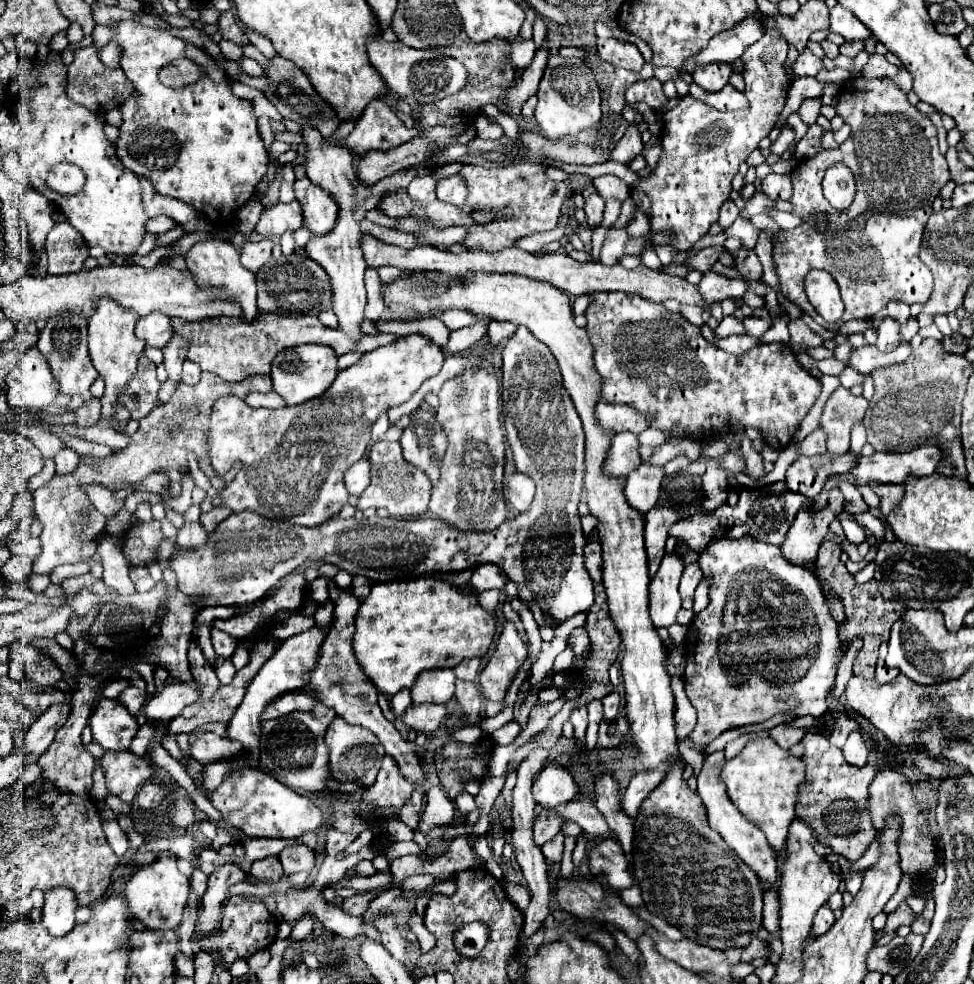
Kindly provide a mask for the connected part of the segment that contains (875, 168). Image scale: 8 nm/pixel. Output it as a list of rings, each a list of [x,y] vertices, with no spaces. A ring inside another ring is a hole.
[[[848,79],[848,81],[844,81],[844,87],[842,87],[842,91],[840,91],[840,101],[838,101],[838,105],[836,105],[836,113],[838,113],[840,117],[844,117],[844,121],[852,127],[852,135],[850,135],[838,149],[834,149],[834,151],[820,151],[816,157],[804,159],[804,161],[798,165],[798,169],[792,171],[792,187],[794,187],[792,197],[790,197],[792,213],[794,213],[794,215],[800,215],[804,223],[802,223],[800,227],[796,227],[796,229],[778,229],[776,233],[770,233],[768,229],[764,229],[764,233],[768,233],[768,237],[770,237],[770,241],[772,241],[774,271],[776,271],[776,275],[778,275],[778,279],[780,279],[780,287],[782,287],[784,297],[788,297],[792,303],[796,303],[796,305],[798,305],[806,315],[810,315],[814,321],[818,321],[818,319],[814,317],[812,305],[810,305],[810,301],[808,301],[808,297],[806,297],[806,293],[804,293],[804,277],[806,277],[808,269],[824,269],[824,271],[828,271],[828,273],[836,279],[836,283],[840,285],[842,301],[844,301],[844,305],[846,305],[846,311],[844,311],[844,315],[842,315],[840,321],[846,323],[846,321],[850,321],[850,319],[870,319],[870,317],[874,317],[874,315],[876,315],[888,301],[892,301],[892,299],[902,301],[902,303],[906,303],[906,305],[928,301],[928,297],[930,297],[930,293],[932,293],[934,281],[932,281],[930,269],[920,261],[920,247],[922,247],[922,237],[924,237],[924,229],[926,229],[928,217],[932,215],[932,199],[938,197],[940,189],[952,179],[952,175],[950,175],[946,157],[938,151],[938,139],[936,139],[936,129],[934,129],[934,125],[930,123],[930,119],[928,119],[924,113],[920,113],[914,105],[910,105],[910,101],[906,99],[906,93],[904,93],[892,79]],[[832,163],[844,163],[844,165],[848,165],[848,167],[852,169],[852,173],[854,173],[854,179],[856,179],[856,199],[854,199],[854,203],[852,203],[852,207],[844,209],[840,215],[834,215],[834,207],[832,207],[828,201],[824,201],[824,197],[822,197],[822,187],[820,187],[820,185],[822,185],[822,177],[824,177],[826,169],[828,169]],[[894,203],[900,203],[900,209],[902,209],[900,215],[882,213],[882,211],[888,211],[888,205],[894,205]],[[818,211],[822,211],[822,213],[826,211],[826,213],[828,213],[828,231],[826,231],[826,233],[816,233],[816,231],[812,229],[812,225],[810,225],[810,213],[818,213]]]

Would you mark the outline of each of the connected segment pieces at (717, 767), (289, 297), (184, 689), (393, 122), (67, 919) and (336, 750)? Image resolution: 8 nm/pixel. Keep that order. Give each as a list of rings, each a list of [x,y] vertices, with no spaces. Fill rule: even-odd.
[[[714,751],[710,755],[704,757],[704,765],[698,773],[698,795],[708,811],[708,821],[712,825],[712,829],[716,829],[722,839],[728,843],[730,849],[734,849],[738,853],[738,857],[756,871],[756,875],[762,879],[764,889],[768,889],[768,885],[772,885],[776,881],[778,875],[778,865],[776,865],[776,849],[772,849],[764,837],[764,833],[760,829],[756,829],[756,825],[752,825],[750,821],[746,821],[742,817],[742,813],[734,807],[734,803],[728,799],[724,783],[720,781],[720,771],[724,765],[724,751]]]
[[[292,253],[288,257],[282,259],[272,259],[268,261],[268,265],[264,265],[258,273],[256,273],[256,283],[258,283],[258,313],[252,321],[246,323],[254,323],[256,319],[262,317],[262,313],[276,313],[276,315],[312,315],[316,317],[318,313],[332,309],[332,287],[328,285],[328,275],[322,271],[322,267],[312,261],[310,257],[302,257],[300,253]]]
[[[168,683],[162,689],[156,691],[156,695],[146,705],[146,719],[156,723],[158,727],[166,729],[168,723],[180,715],[180,711],[186,705],[192,705],[196,699],[200,699],[196,683],[184,685],[184,683]]]
[[[374,99],[368,103],[364,115],[360,115],[354,131],[348,135],[346,147],[354,149],[358,155],[368,149],[388,151],[412,139],[418,131],[416,127],[408,129],[384,99]]]
[[[50,889],[46,891],[46,903],[42,907],[42,923],[54,937],[66,935],[76,925],[74,909],[76,895],[70,889]]]
[[[336,717],[326,733],[324,743],[328,747],[328,757],[330,757],[328,769],[330,769],[332,777],[336,777],[338,781],[348,781],[352,785],[360,785],[362,789],[368,789],[374,783],[380,763],[382,763],[382,757],[386,753],[372,731],[366,731],[364,727],[358,727],[358,725],[350,725],[344,719]]]

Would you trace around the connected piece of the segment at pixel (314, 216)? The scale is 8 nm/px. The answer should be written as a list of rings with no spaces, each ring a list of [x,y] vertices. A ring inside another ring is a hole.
[[[298,179],[294,183],[296,199],[302,203],[304,209],[304,223],[310,227],[312,235],[328,233],[336,223],[338,207],[336,203],[324,193],[320,187],[312,185],[310,179]]]

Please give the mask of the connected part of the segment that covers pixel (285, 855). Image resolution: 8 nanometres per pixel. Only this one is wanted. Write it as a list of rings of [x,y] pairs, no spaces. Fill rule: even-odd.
[[[296,845],[296,847],[286,847],[278,855],[284,873],[292,875],[298,871],[310,871],[314,867],[314,851],[310,851],[306,845]]]

